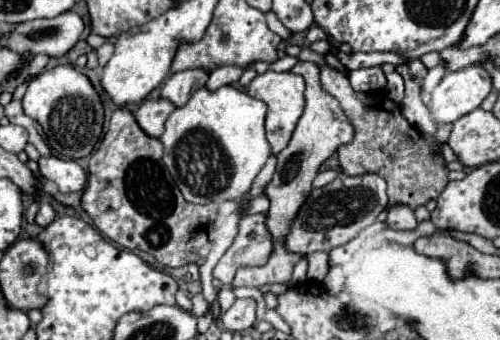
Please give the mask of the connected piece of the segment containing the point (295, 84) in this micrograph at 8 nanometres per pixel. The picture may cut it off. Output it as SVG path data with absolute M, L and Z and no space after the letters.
M267 71L263 75L257 75L251 85L247 87L247 93L255 99L261 99L267 103L269 111L267 111L267 119L265 119L265 131L267 131L267 141L271 145L273 155L279 155L279 151L283 151L295 131L295 125L299 121L299 117L303 115L303 107L305 107L305 79L301 75L293 75L293 73L275 73L275 71Z

